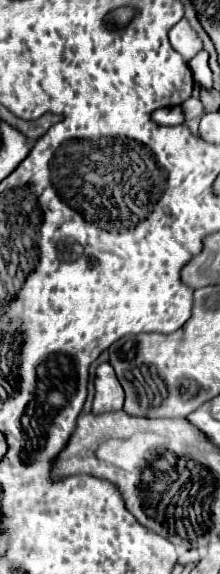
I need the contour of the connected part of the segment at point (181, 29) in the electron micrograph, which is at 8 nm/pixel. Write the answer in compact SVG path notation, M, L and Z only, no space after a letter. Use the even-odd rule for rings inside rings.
M181 19L175 27L171 27L171 31L169 31L169 43L173 45L173 49L177 53L183 55L185 61L189 61L189 57L193 57L193 53L197 49L201 49L201 39L193 31L193 27L189 25L187 19Z

